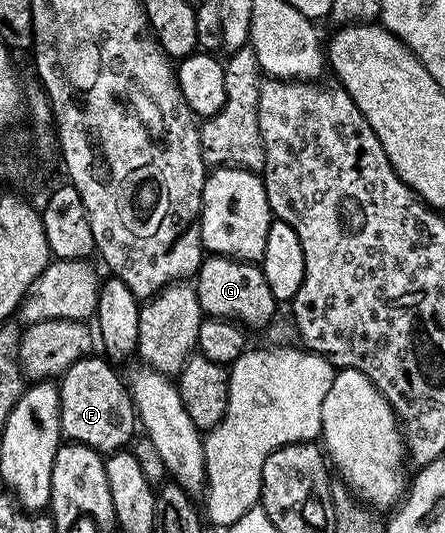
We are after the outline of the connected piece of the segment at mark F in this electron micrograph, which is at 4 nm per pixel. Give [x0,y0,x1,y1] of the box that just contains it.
[58,355,137,455]

